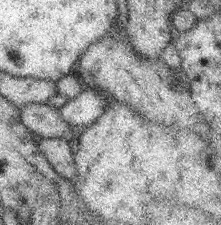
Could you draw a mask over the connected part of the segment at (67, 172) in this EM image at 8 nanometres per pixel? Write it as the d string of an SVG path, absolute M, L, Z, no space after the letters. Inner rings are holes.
M42 138L37 143L38 151L50 163L52 170L64 181L70 183L76 180L76 169L73 154L70 151L67 138Z

